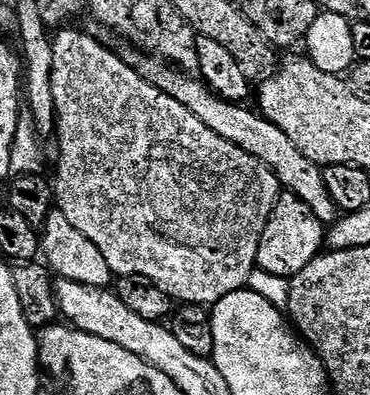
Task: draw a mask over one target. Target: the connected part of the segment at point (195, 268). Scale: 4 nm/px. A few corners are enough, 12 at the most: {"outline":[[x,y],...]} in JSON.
{"outline":[[85,31],[56,210],[178,304],[242,290],[281,182]]}

